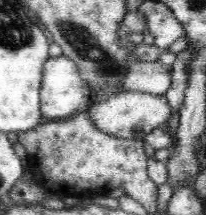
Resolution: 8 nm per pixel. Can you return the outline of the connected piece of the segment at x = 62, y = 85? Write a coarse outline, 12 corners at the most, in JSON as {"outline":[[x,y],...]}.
{"outline":[[61,54],[44,65],[44,120],[91,107],[77,64]]}

